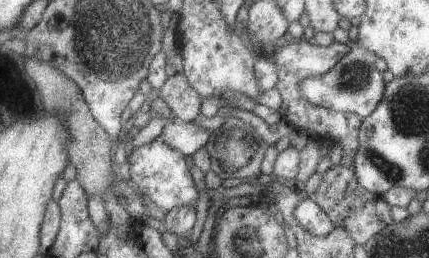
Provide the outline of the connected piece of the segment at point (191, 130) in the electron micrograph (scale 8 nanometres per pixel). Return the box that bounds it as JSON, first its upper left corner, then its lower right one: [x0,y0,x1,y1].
[162,121,210,155]

